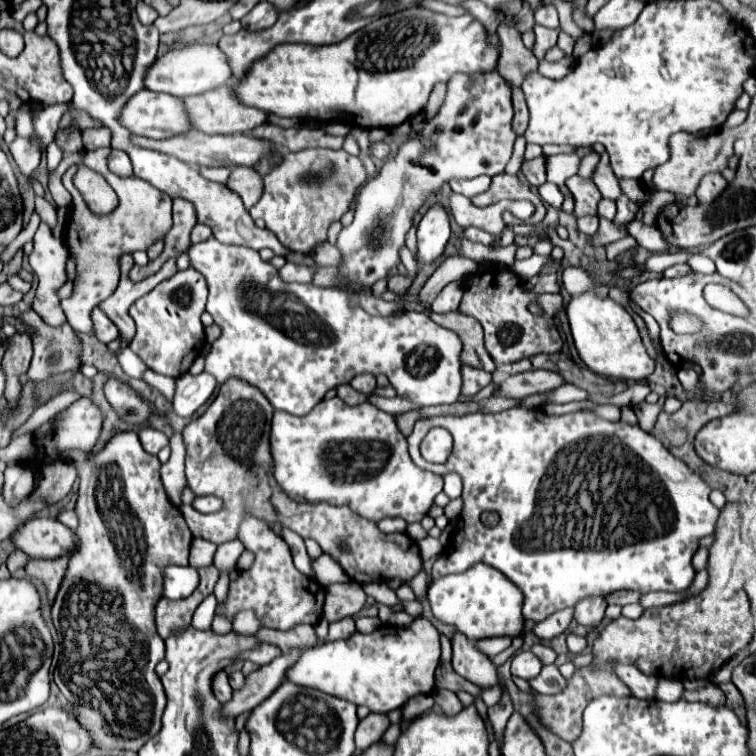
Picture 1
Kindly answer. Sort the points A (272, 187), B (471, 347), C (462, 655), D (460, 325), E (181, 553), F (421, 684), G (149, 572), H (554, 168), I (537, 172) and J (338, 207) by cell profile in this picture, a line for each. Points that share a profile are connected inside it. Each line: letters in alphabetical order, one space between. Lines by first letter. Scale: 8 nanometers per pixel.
A J
B D
C
E G
F
H
I

